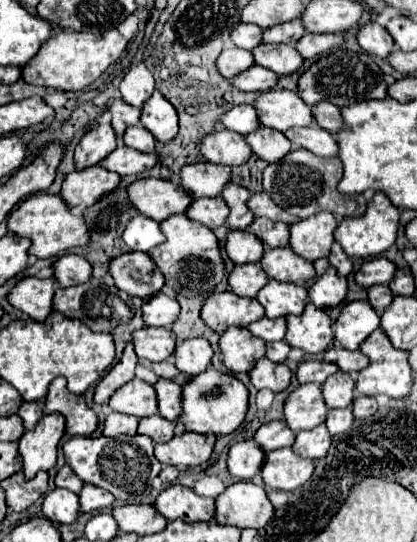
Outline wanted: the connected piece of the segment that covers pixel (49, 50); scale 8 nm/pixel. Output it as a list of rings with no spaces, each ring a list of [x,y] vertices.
[[[111,29],[101,35],[61,31],[41,47],[37,59],[33,57],[23,67],[23,79],[33,85],[45,85],[61,91],[81,91],[89,87],[97,77],[101,77],[109,69],[109,65],[117,63],[117,59],[121,59],[121,55],[125,53],[127,45],[129,41],[117,29]]]

